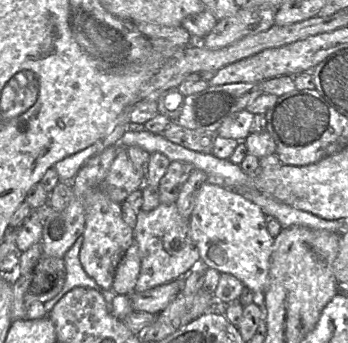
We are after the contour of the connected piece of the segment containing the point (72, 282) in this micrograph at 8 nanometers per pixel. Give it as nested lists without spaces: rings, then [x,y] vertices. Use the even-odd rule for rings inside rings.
[[[81,235],[64,256],[66,268],[65,282],[62,289],[56,296],[44,303],[44,308],[47,314],[69,291],[75,287],[87,287],[98,291],[104,297],[108,311],[110,313],[112,312],[112,301],[116,294],[111,289],[105,290],[101,288],[92,278],[86,274],[79,259],[82,243],[83,237]]]

